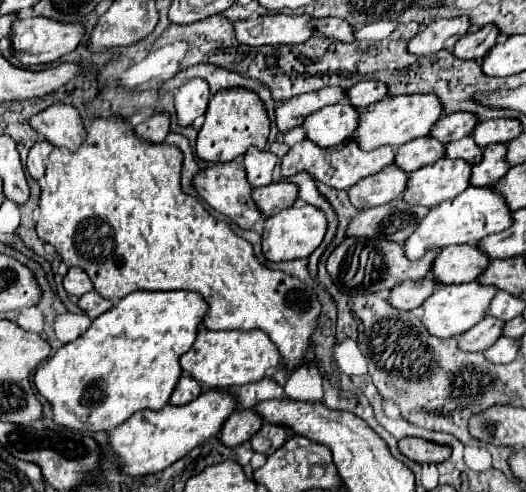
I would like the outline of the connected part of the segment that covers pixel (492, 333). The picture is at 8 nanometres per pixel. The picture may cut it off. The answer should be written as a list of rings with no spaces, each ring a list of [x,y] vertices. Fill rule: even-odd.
[[[487,316],[483,322],[479,322],[475,328],[467,330],[465,334],[461,334],[459,338],[459,346],[465,352],[483,352],[487,348],[491,348],[503,334],[505,322],[493,316]]]

